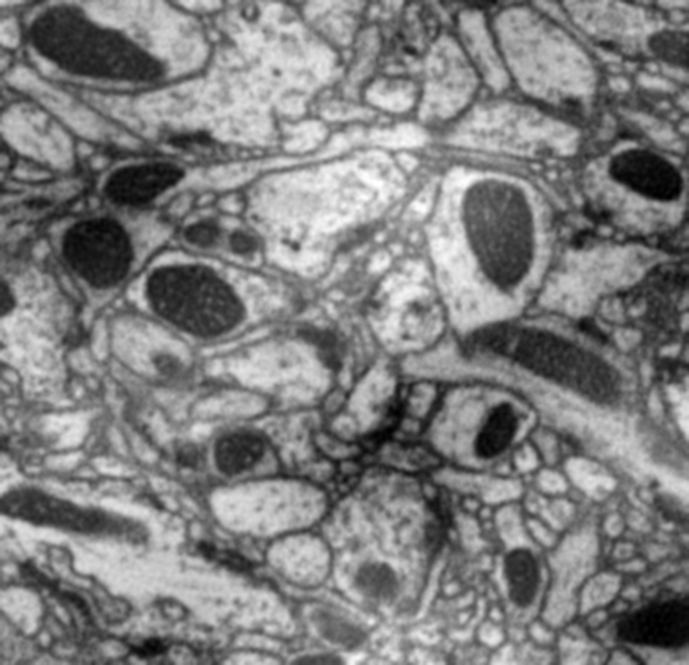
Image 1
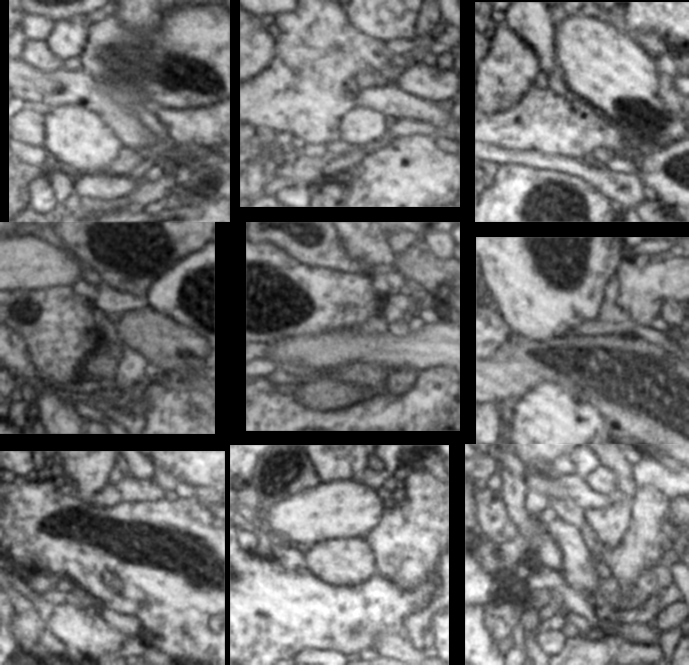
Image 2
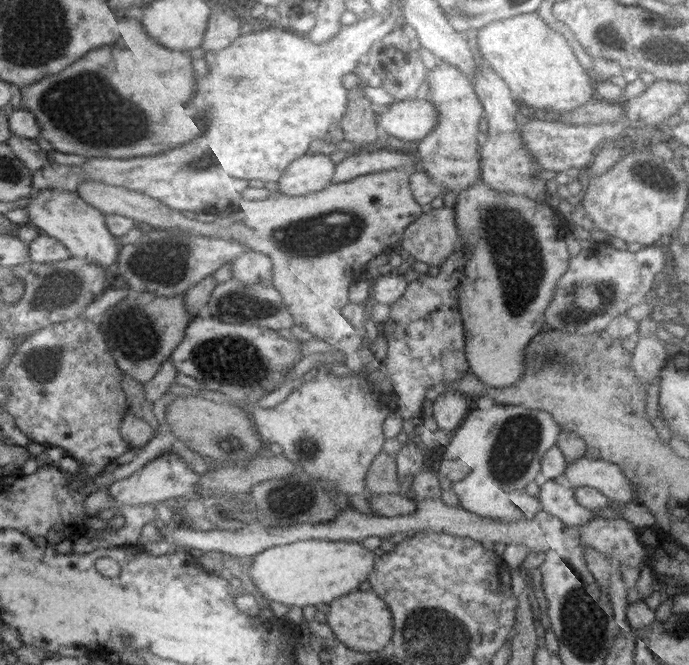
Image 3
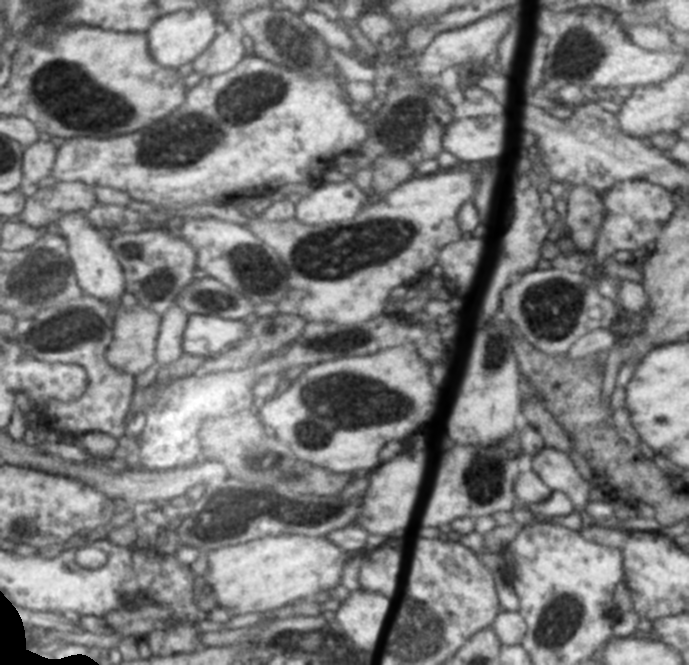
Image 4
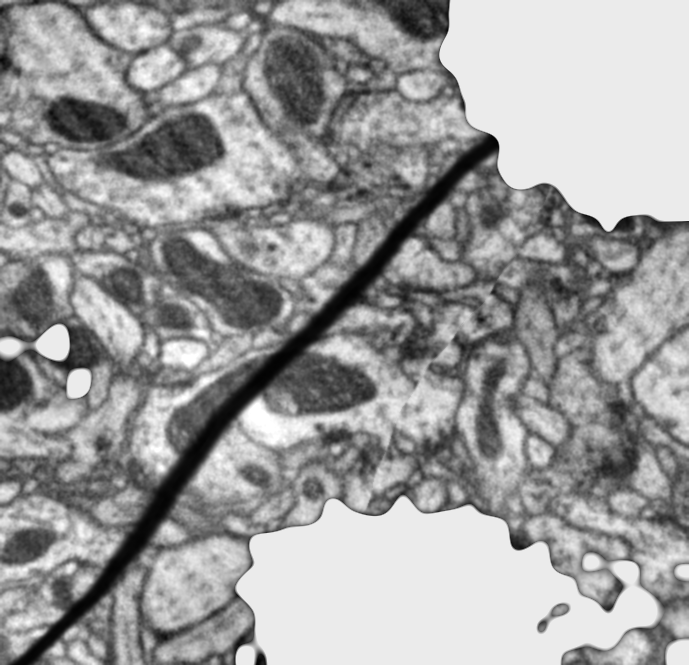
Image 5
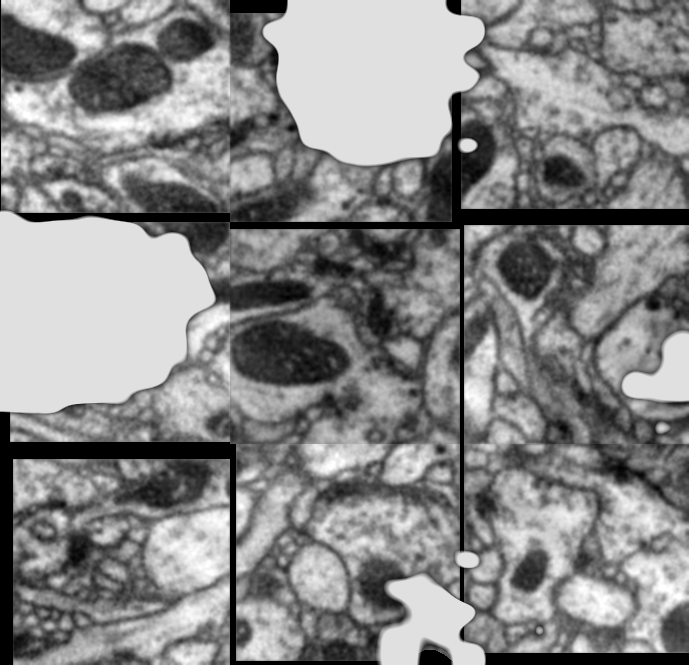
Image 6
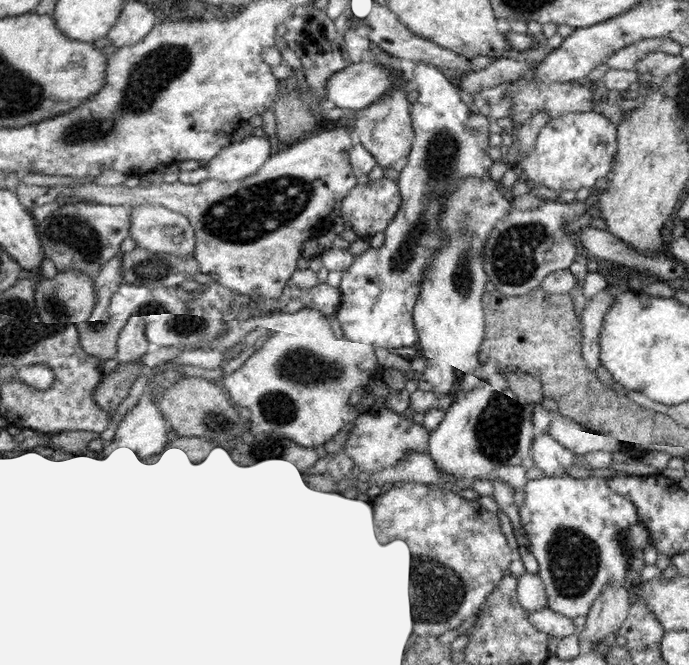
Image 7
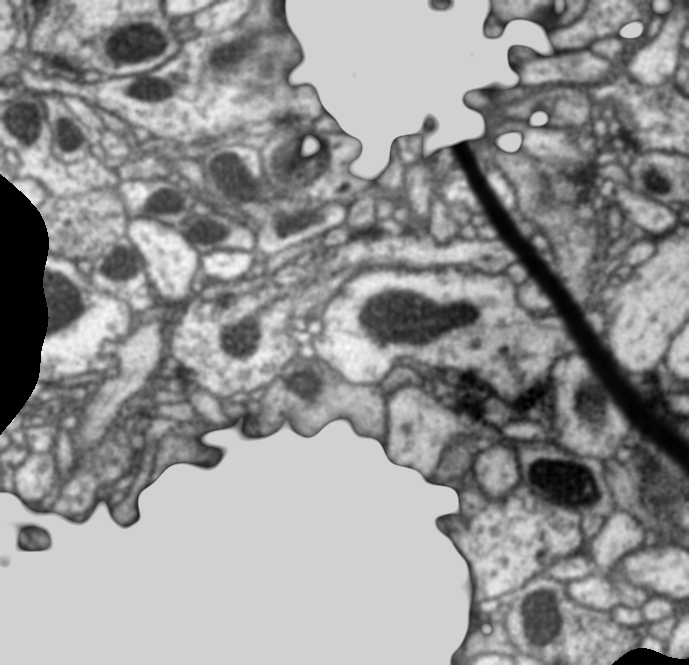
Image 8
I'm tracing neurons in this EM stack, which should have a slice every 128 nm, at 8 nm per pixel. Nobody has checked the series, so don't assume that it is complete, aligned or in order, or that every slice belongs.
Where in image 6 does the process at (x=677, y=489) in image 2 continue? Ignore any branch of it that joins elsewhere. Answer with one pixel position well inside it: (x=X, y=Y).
(x=522, y=410)

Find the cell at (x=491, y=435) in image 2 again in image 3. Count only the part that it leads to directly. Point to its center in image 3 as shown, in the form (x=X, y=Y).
(x=450, y=410)

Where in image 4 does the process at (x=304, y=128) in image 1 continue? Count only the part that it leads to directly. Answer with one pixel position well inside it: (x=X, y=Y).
(x=331, y=204)

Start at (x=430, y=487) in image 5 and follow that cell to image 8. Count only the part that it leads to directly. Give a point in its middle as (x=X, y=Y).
(x=498, y=465)

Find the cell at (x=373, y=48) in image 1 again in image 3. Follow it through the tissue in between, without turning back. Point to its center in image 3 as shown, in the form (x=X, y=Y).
(x=360, y=125)

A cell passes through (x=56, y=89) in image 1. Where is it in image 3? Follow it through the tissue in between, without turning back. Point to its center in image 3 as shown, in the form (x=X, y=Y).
(x=311, y=249)

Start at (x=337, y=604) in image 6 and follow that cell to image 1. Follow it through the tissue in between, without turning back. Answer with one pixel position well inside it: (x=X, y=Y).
(x=305, y=559)

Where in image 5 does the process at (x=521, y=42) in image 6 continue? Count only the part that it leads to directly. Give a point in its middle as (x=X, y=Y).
(x=364, y=118)

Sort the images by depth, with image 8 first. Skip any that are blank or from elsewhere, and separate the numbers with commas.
8, 5, 6, 4, 7, 3, 1, 2

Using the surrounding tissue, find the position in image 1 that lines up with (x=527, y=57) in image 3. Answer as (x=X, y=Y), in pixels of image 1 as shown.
(x=528, y=44)

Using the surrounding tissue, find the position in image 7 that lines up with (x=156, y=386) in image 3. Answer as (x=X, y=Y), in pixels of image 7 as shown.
(x=122, y=360)

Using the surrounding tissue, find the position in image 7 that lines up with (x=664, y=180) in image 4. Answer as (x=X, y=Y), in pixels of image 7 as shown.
(x=603, y=115)

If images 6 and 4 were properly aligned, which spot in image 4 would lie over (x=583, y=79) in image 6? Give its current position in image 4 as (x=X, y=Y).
(x=609, y=137)

